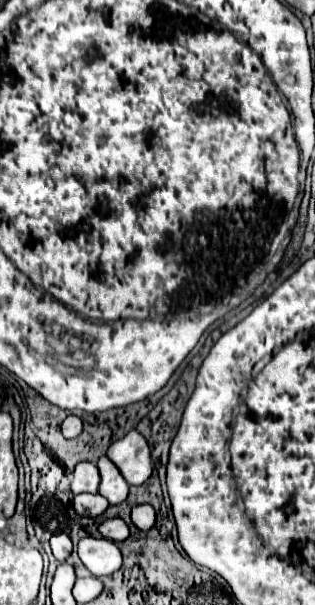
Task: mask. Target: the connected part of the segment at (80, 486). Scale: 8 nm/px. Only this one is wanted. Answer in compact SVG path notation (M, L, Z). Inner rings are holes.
M78 463L74 469L74 479L72 479L72 493L98 493L100 485L100 475L98 467L94 463Z

